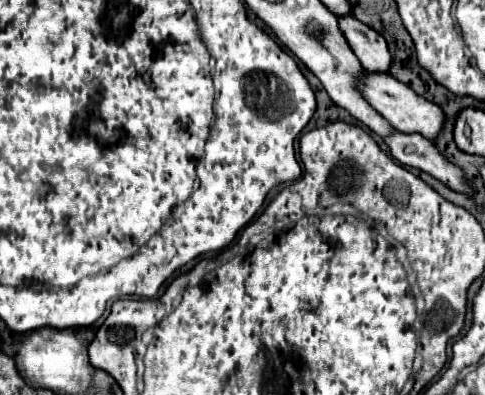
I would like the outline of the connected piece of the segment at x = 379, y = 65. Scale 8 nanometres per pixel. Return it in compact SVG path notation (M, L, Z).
M339 18L341 32L345 34L351 50L359 58L359 62L369 70L369 72L381 72L389 74L393 58L389 54L387 42L381 34L377 34L373 28L365 26L357 18Z

